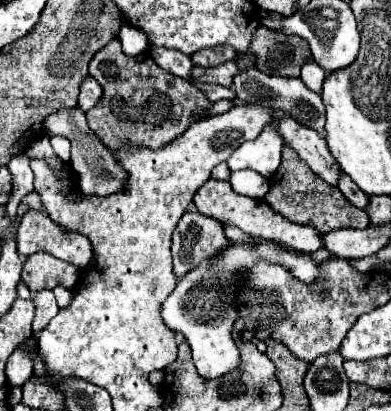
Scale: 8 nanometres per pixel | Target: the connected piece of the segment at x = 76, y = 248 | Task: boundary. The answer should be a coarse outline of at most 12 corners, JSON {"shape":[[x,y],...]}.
{"shape":[[42,210],[18,224],[20,256],[46,252],[78,268],[92,258],[90,240]]}

